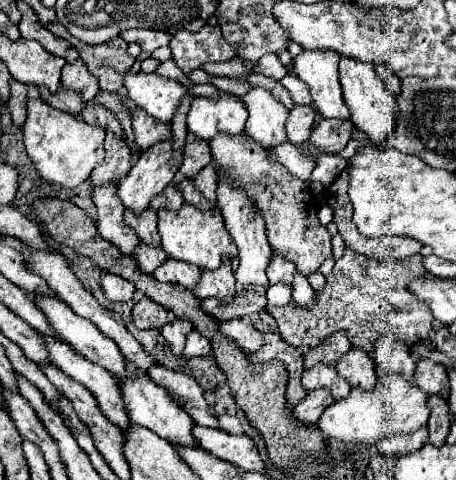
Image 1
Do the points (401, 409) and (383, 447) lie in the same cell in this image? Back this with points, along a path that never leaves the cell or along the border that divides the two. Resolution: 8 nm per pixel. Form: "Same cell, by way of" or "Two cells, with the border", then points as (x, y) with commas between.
Two cells, with the border (382, 440), (384, 438), (393, 437), (393, 435), (413, 434), (414, 432), (416, 432), (416, 430), (422, 429), (422, 426), (426, 426)

